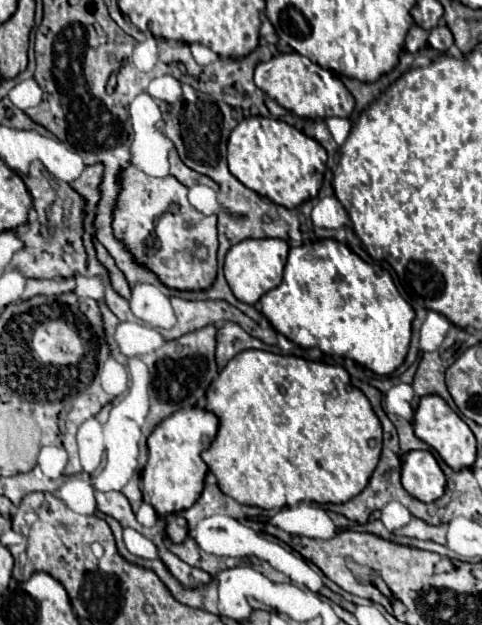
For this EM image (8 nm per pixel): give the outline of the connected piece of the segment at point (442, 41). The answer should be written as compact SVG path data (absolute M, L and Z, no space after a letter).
M438 25L428 33L428 44L438 51L448 51L454 45L454 37L446 25Z

